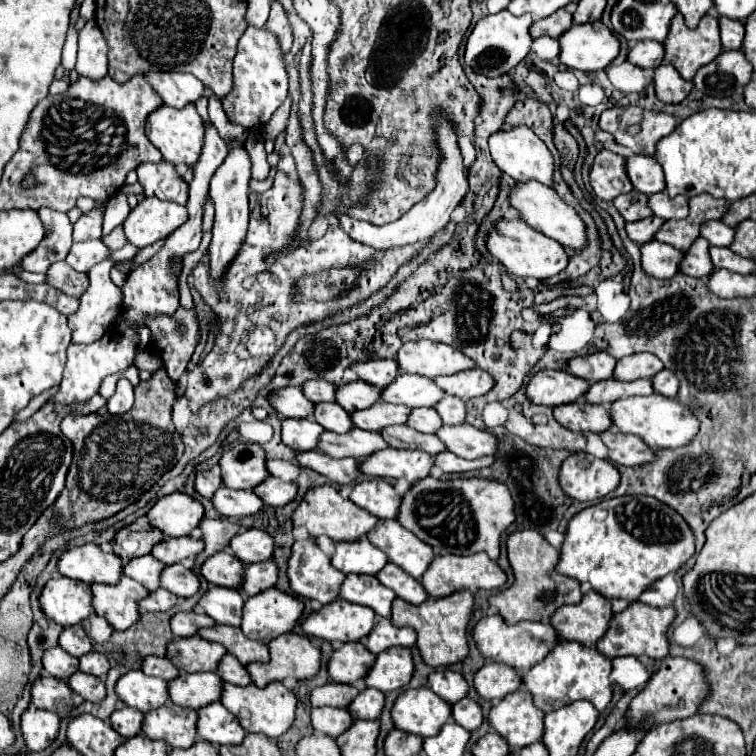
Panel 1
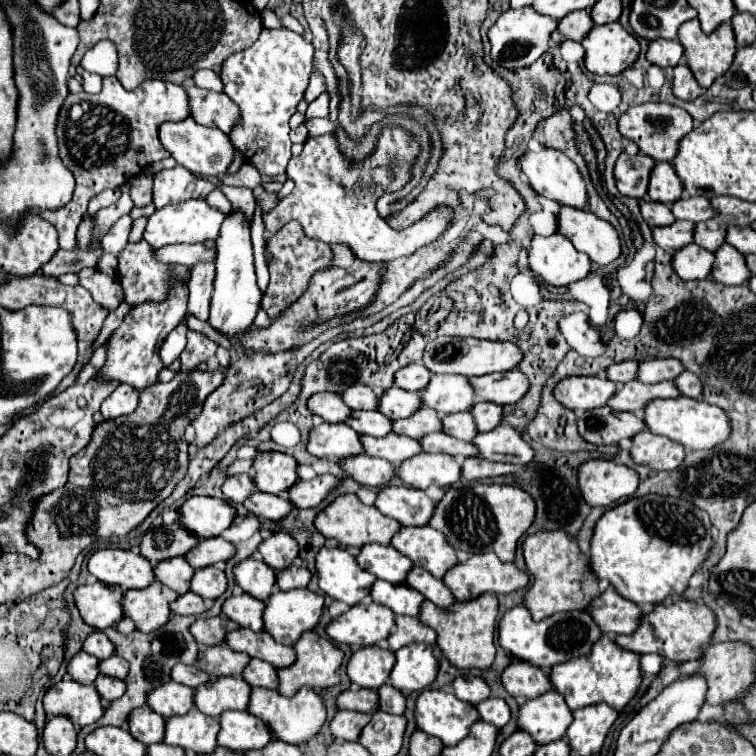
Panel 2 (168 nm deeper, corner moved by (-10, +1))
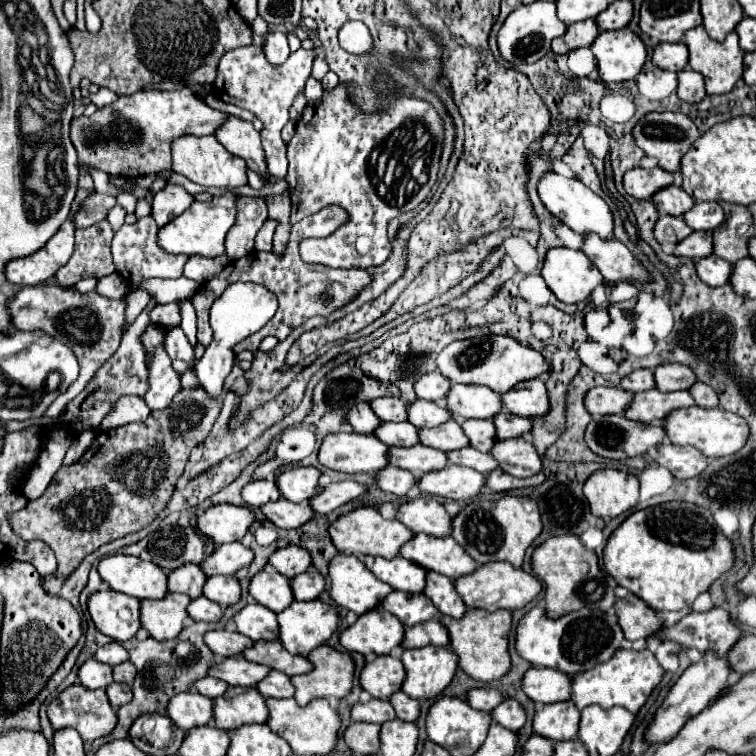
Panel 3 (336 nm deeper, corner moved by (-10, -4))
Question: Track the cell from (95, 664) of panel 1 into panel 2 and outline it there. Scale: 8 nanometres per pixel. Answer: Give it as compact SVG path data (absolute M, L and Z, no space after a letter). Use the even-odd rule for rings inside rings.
M112 655L112 657L104 659L104 661L100 661L100 673L108 675L108 677L116 677L116 679L126 679L128 661L118 657L118 655Z

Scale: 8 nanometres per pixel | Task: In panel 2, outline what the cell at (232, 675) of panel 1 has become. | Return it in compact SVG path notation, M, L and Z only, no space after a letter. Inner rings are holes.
M252 659L250 665L244 669L242 677L252 687L266 687L266 689L278 689L278 669L274 669L270 663Z

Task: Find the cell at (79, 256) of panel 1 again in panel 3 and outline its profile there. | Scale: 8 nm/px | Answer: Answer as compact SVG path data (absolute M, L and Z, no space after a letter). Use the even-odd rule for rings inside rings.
M190 256L186 266L184 266L184 276L196 280L198 284L204 284L208 280L212 280L214 276L218 276L218 272L222 272L228 264L226 256L218 256L218 258L202 258L202 256Z

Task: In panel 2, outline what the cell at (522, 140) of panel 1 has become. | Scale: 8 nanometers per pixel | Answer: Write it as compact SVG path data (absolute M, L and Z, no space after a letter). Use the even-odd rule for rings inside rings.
M544 149L540 153L528 151L520 157L520 169L524 171L524 175L528 177L532 189L538 195L542 195L550 201L556 201L560 205L574 207L574 209L586 209L588 207L588 193L586 193L584 177L578 171L576 163L572 163L564 153L560 153L556 149Z

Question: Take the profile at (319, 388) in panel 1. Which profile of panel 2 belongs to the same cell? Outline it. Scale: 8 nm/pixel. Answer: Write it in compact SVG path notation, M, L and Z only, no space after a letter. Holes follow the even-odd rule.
M362 383L348 387L342 393L342 397L344 397L346 405L352 407L352 409L372 409L372 411L376 411L378 405L380 405L380 397L370 387L366 387Z

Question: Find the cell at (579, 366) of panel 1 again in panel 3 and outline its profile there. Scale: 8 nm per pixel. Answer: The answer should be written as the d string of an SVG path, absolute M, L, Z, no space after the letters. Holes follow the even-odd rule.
M634 370L628 376L622 378L620 386L628 392L644 392L654 388L654 376L652 370Z

